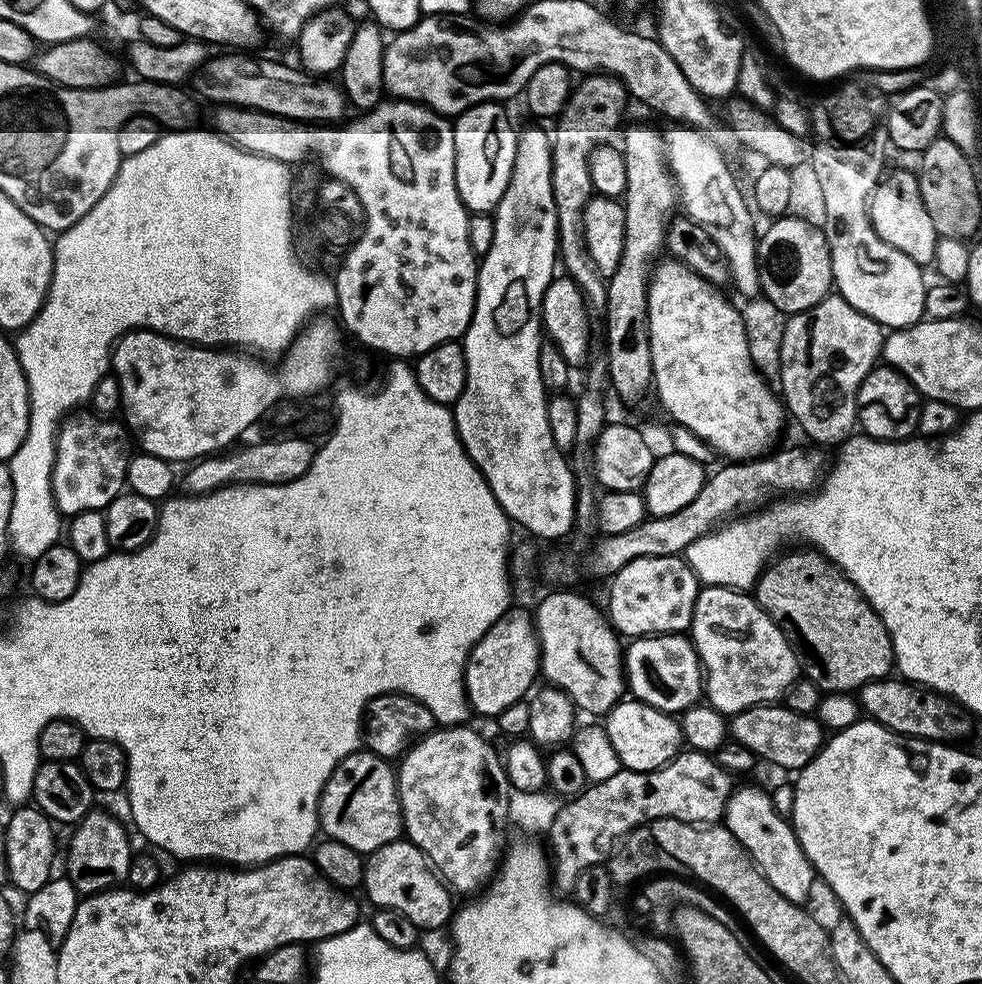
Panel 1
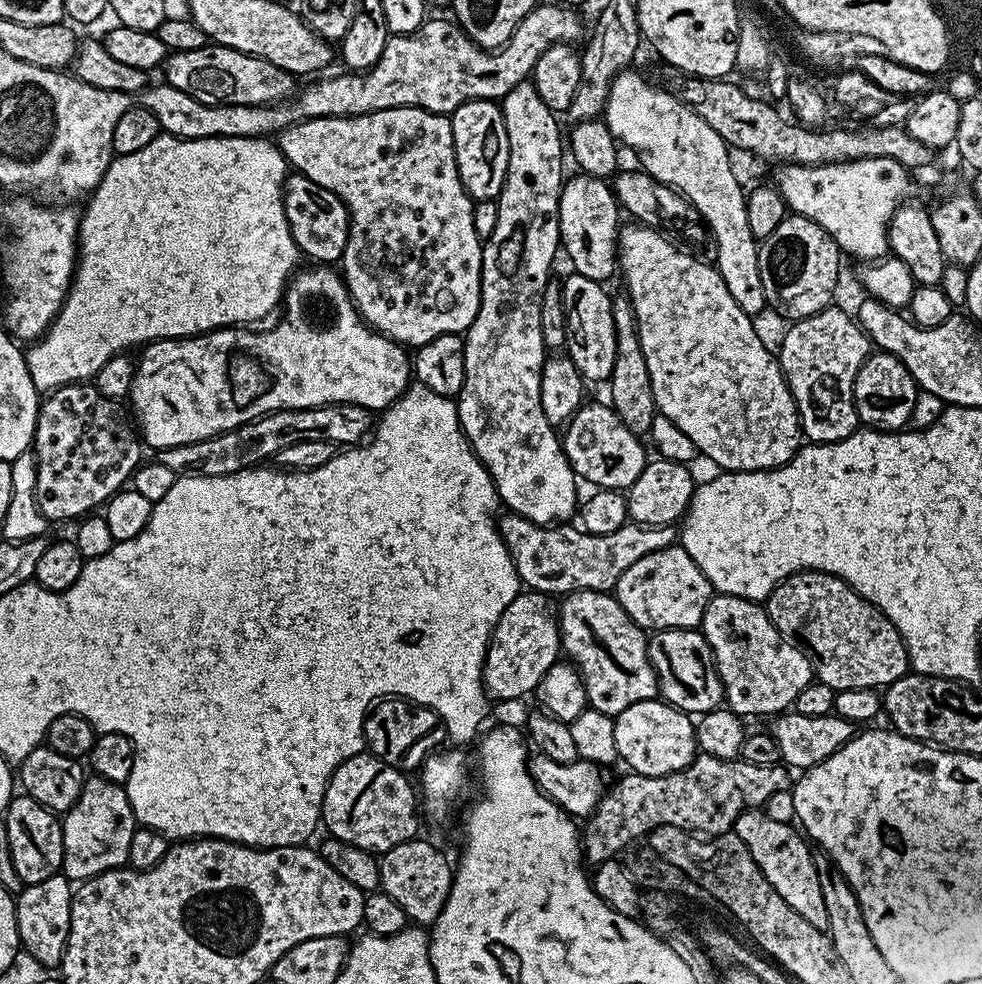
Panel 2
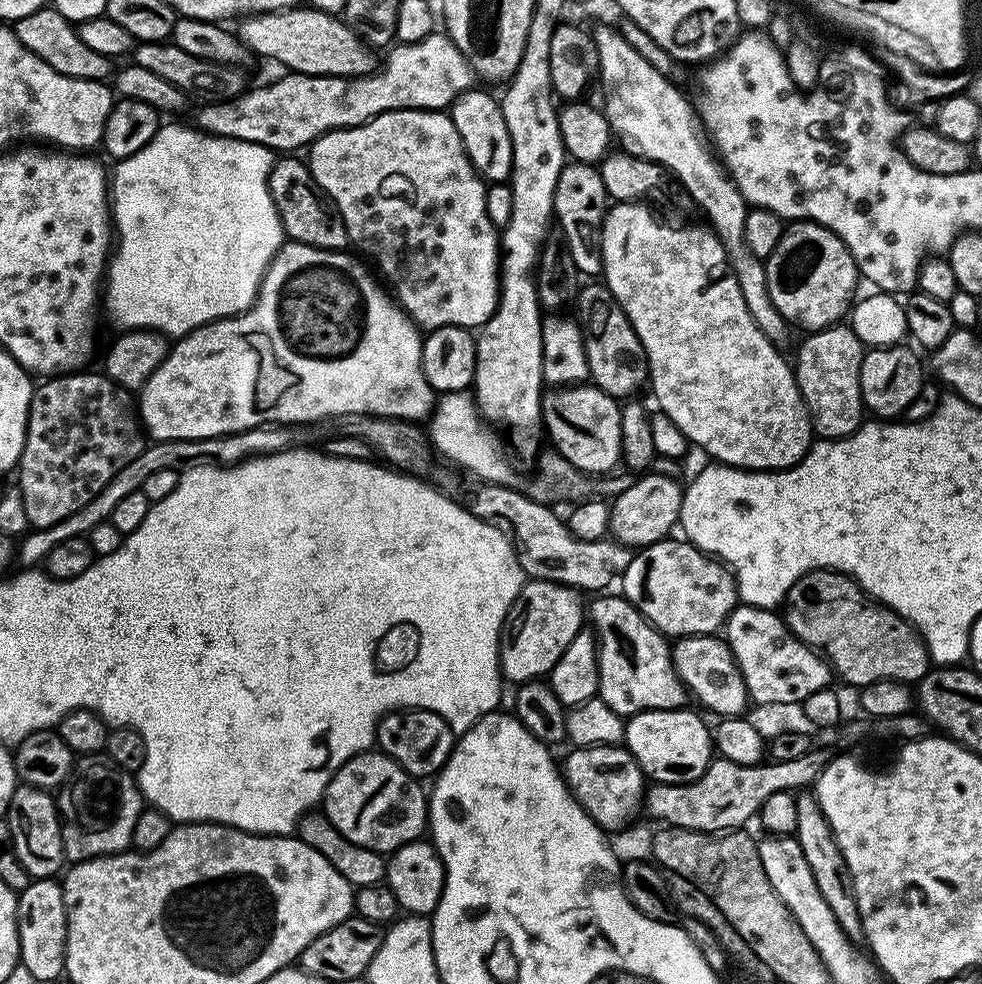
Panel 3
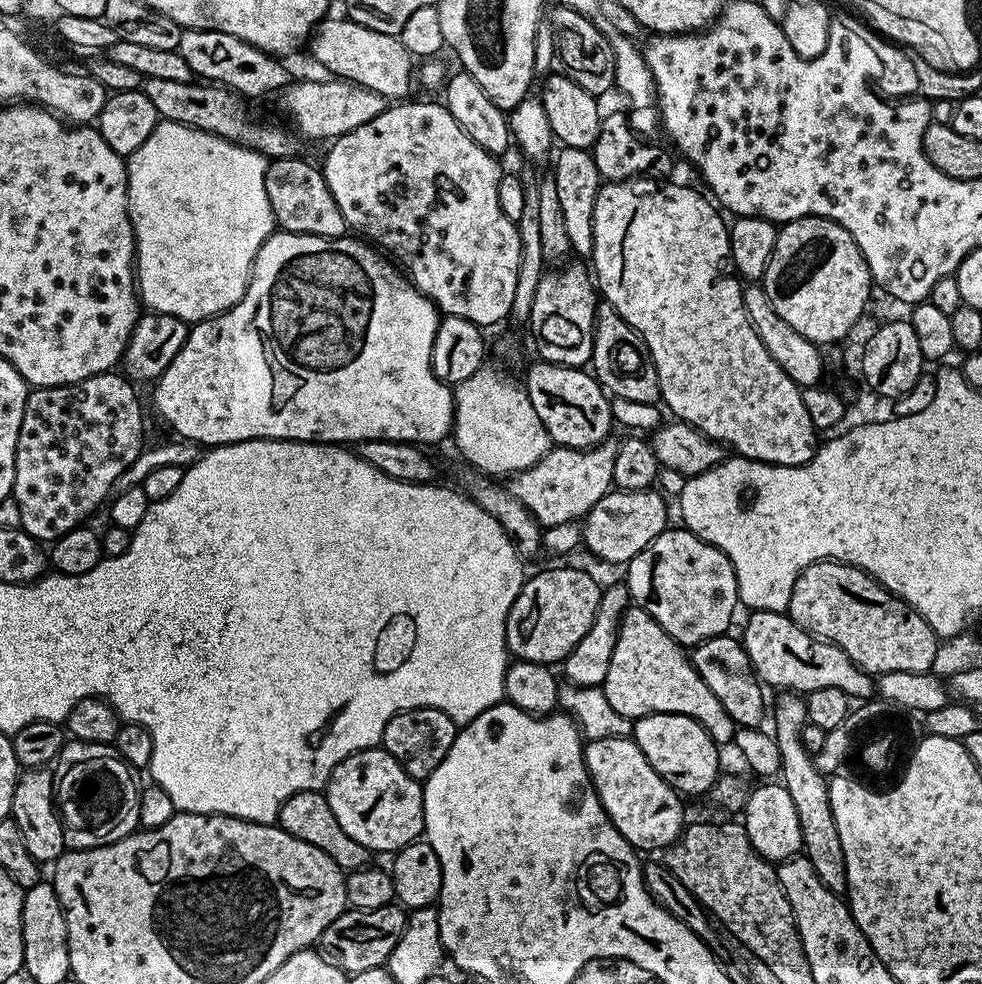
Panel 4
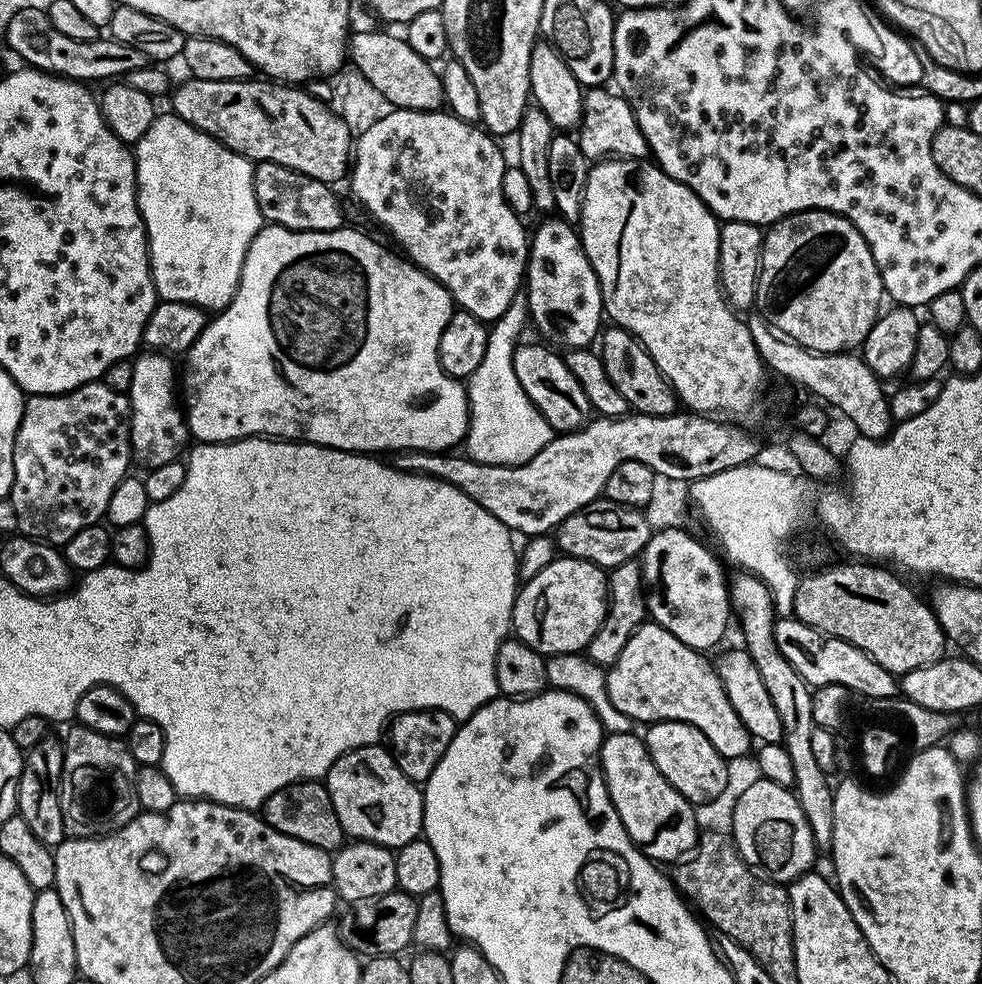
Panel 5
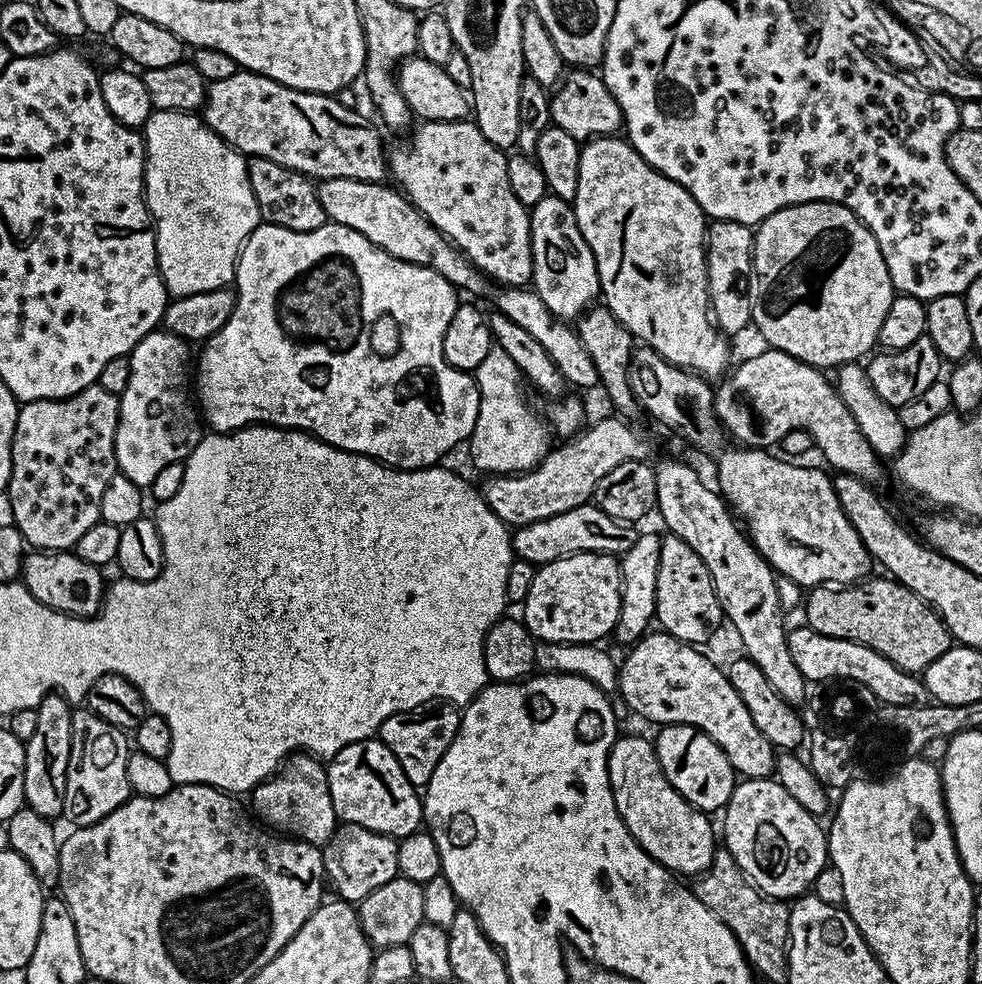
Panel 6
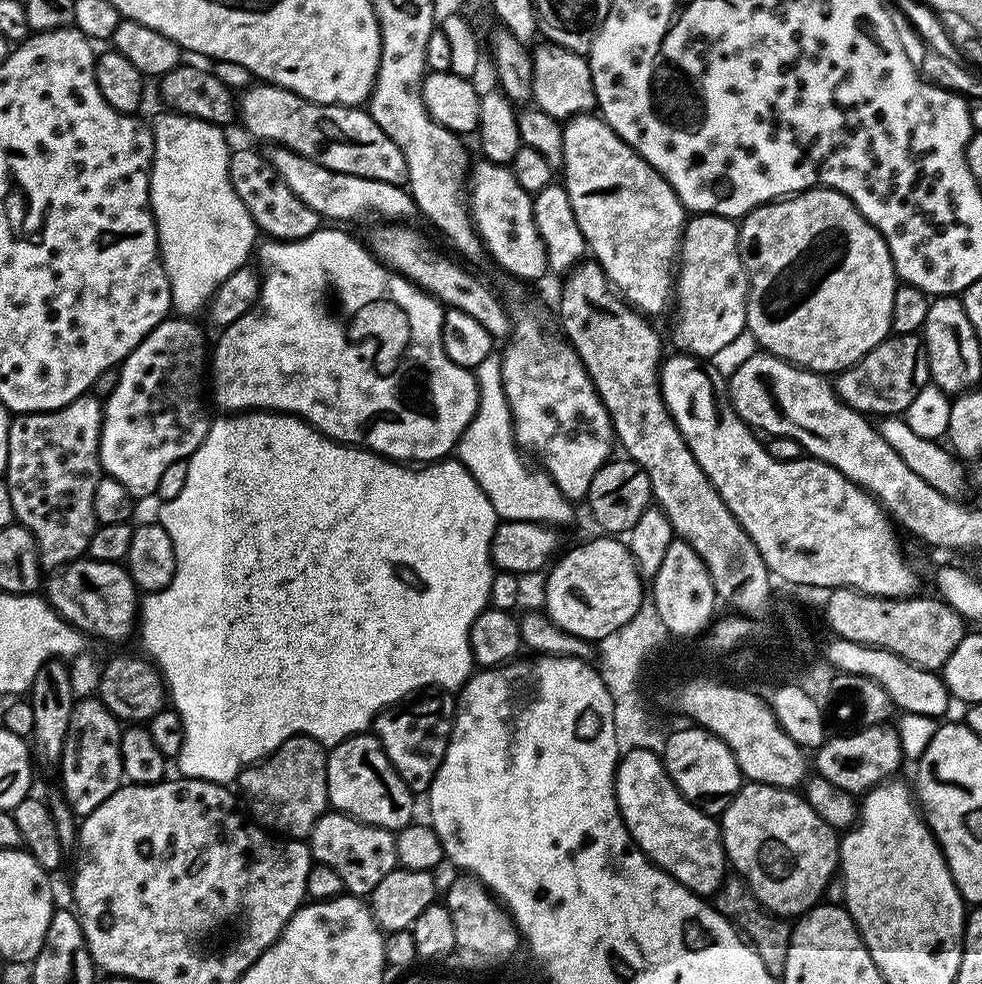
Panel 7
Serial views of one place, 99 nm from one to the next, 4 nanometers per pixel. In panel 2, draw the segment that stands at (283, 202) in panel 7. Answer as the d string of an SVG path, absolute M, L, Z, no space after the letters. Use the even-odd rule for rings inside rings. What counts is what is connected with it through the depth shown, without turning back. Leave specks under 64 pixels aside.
M293 171L284 177L284 213L286 214L286 222L290 226L290 234L294 238L297 248L305 257L309 256L309 261L319 262L324 266L332 266L343 257L346 250L346 242L348 241L348 207L334 195L330 190L326 190L322 186L318 186L318 182L314 182L310 178L306 178L302 173Z

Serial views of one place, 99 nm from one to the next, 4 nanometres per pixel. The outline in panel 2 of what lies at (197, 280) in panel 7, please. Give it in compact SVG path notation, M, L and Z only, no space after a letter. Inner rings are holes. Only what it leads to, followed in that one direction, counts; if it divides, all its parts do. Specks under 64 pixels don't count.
M161 134L155 136L142 150L134 154L116 156L109 163L100 185L91 193L87 201L88 209L83 209L80 220L80 239L76 270L60 312L52 319L43 337L27 349L30 378L34 378L37 392L47 394L64 384L88 382L95 377L111 356L121 355L131 344L143 346L154 340L175 340L185 336L198 336L214 332L217 328L252 326L255 320L277 311L290 277L297 271L296 259L302 253L290 234L290 226L284 213L284 177L289 175L290 165L284 153L271 139L259 136L215 136L201 140L184 140L181 136Z

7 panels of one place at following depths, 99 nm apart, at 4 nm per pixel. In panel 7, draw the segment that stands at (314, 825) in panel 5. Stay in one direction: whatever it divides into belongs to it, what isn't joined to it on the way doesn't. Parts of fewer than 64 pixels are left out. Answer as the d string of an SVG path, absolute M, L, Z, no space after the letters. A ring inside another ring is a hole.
M292 736L276 745L276 749L263 760L240 771L238 783L243 807L250 813L251 819L273 833L307 841L314 830L314 822L318 822L318 818L330 808L327 765L325 745L318 743L314 736Z

